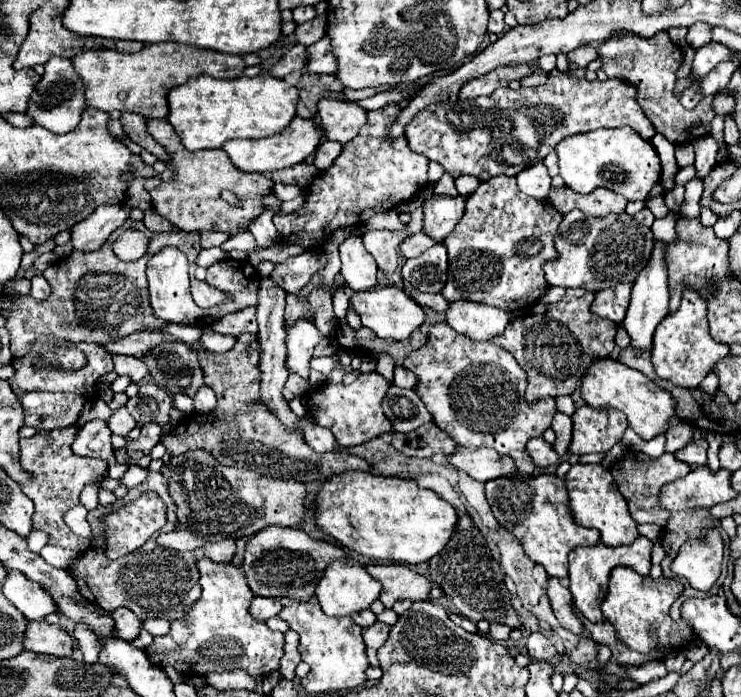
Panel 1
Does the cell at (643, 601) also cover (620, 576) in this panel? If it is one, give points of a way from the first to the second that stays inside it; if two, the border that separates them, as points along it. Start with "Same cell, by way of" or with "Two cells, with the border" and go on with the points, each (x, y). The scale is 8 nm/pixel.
Same cell, by way of (632, 591)

